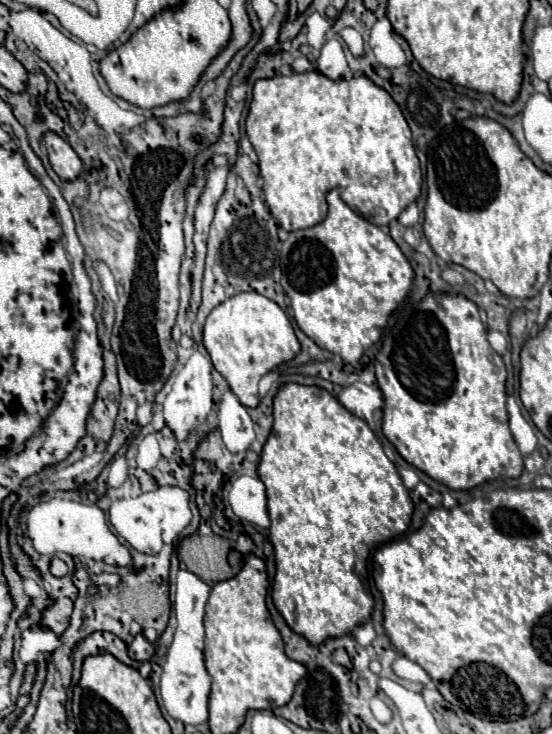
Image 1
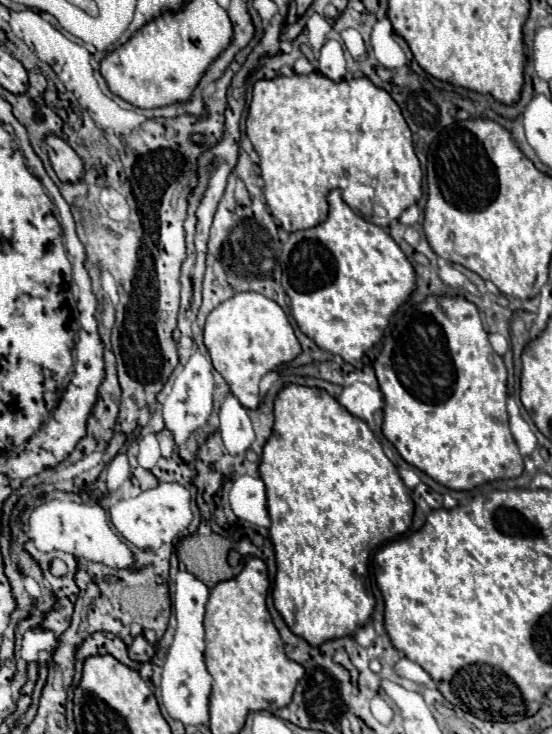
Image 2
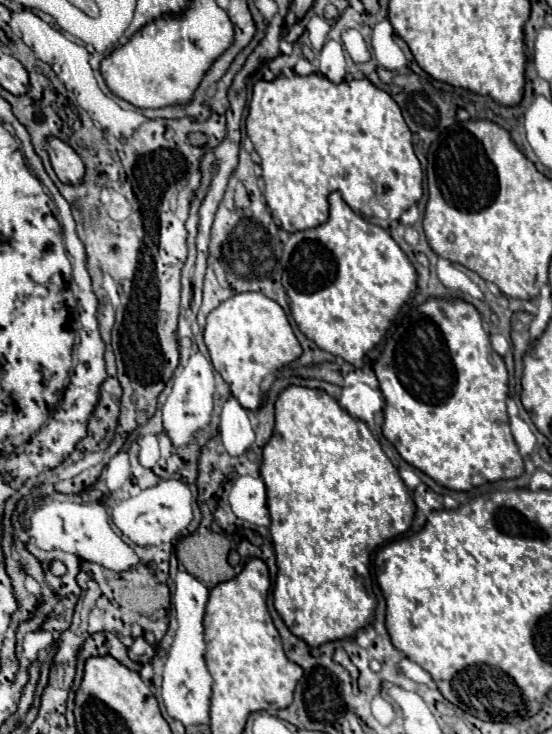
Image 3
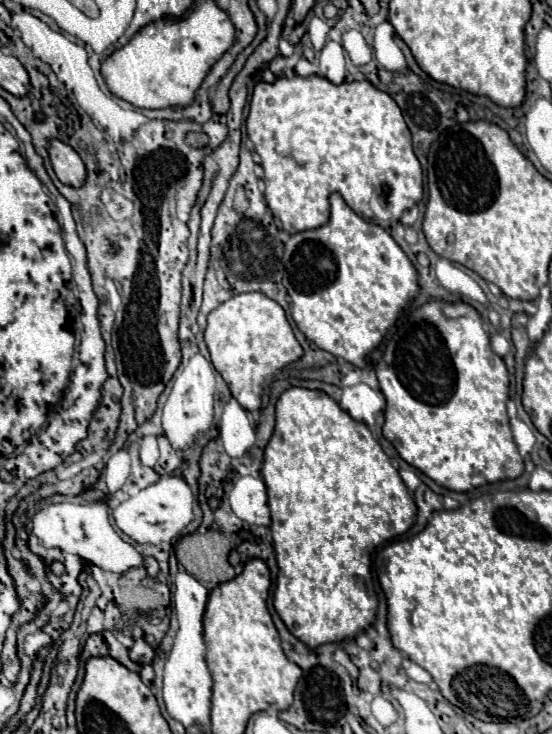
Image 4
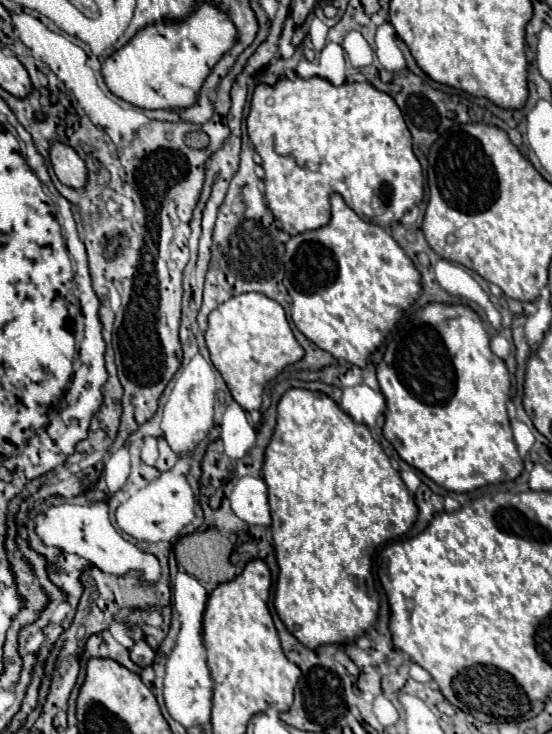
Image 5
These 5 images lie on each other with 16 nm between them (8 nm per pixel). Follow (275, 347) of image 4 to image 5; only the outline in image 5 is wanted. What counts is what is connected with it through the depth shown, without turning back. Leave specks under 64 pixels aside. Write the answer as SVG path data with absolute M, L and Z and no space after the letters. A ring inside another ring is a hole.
M258 292L234 296L212 310L208 316L206 344L212 364L222 374L232 398L246 412L260 410L262 392L270 378L282 372L288 364L304 358L304 348L296 342L284 308Z

